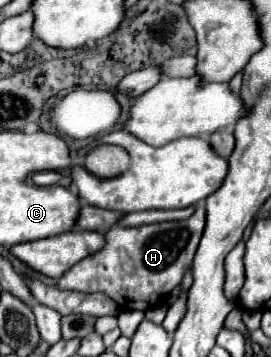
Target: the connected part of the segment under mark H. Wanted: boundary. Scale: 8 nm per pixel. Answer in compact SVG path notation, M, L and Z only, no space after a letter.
M197 203L195 213L185 221L153 223L141 227L115 225L105 233L105 245L75 263L57 279L59 289L105 293L121 309L147 311L155 303L163 303L175 285L181 283L185 269L191 267L199 239L205 229L205 205Z

